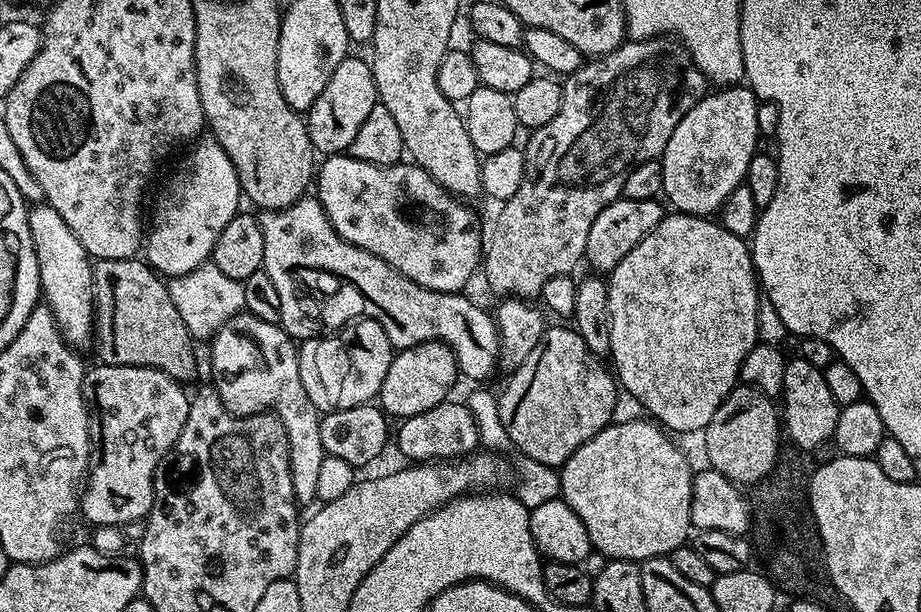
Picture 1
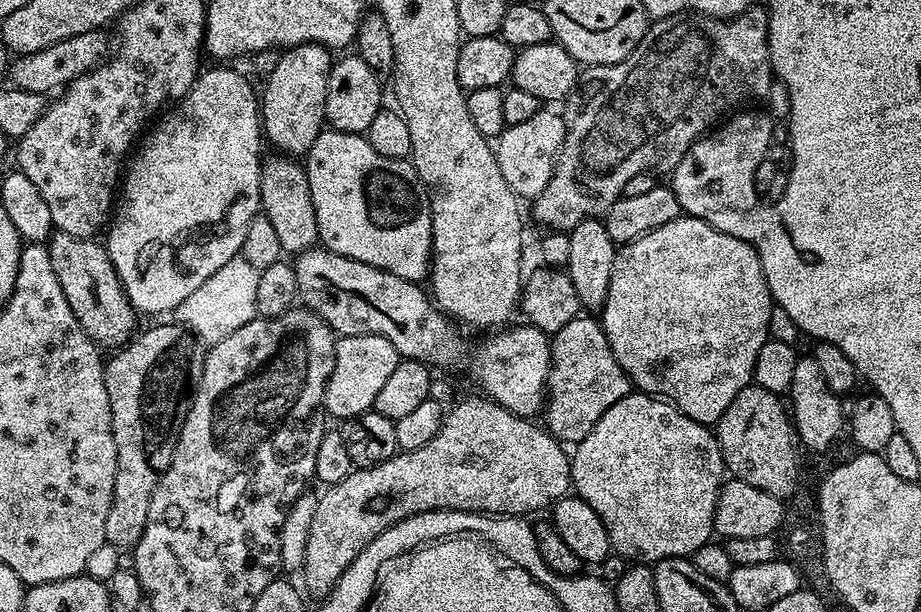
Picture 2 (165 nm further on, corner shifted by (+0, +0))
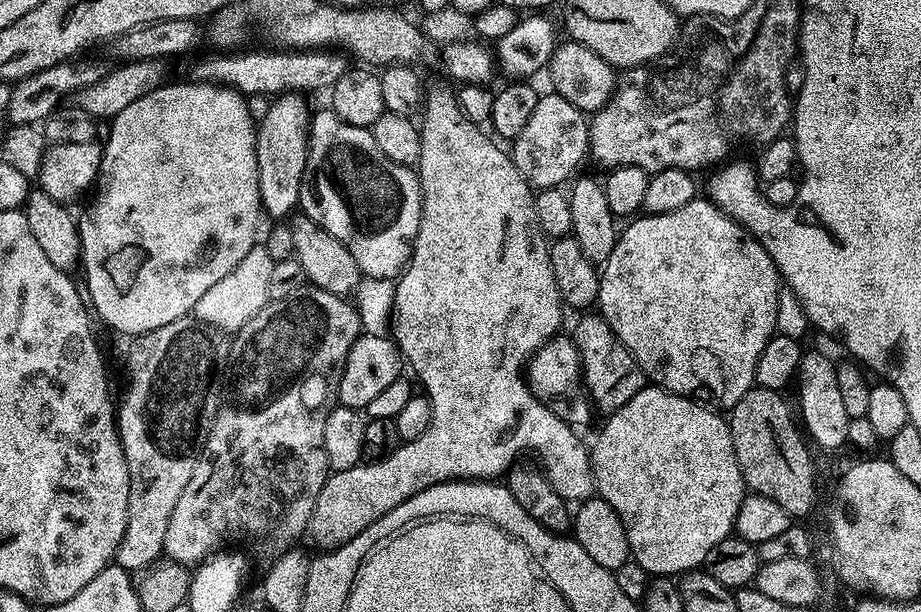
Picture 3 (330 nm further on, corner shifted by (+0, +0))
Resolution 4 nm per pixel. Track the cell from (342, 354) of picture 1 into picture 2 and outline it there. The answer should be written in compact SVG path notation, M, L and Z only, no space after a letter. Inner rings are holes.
M341 336L336 342L334 370L324 391L324 406L329 417L347 418L369 411L378 398L378 390L400 365L401 355L381 336Z

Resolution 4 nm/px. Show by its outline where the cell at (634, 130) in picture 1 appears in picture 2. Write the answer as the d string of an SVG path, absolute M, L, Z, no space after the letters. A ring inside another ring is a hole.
M753 6L748 11L728 19L709 16L702 12L676 12L672 16L653 19L648 25L648 32L642 38L642 42L638 42L635 50L626 58L622 58L622 62L617 64L593 64L583 69L582 83L568 97L566 101L568 109L563 109L562 112L566 134L556 159L556 168L552 172L552 177L546 182L542 194L536 197L531 205L537 222L545 224L543 227L548 230L571 230L578 222L603 217L604 213L608 211L608 207L624 195L626 182L630 182L630 178L634 178L634 174L642 174L647 171L653 174L659 174L659 172L671 173L672 169L678 166L678 162L682 162L682 154L686 154L686 150L690 150L690 146L695 140L705 135L717 121L727 117L733 110L747 105L744 104L747 100L756 100L759 96L760 99L767 97L773 79L774 73L770 62L770 46L768 45L767 7Z

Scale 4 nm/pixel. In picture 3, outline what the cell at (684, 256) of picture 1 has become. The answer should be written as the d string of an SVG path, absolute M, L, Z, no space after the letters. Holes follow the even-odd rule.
M707 198L691 200L686 206L682 206L682 210L670 210L666 214L640 214L625 224L628 225L625 228L623 225L622 231L617 235L614 250L610 250L610 258L604 263L600 272L599 315L603 316L610 330L614 330L622 346L630 350L630 354L638 362L645 377L655 387L665 388L676 396L686 396L690 400L715 406L720 410L731 410L756 384L758 358L762 358L762 350L766 350L766 342L770 342L770 338L777 335L776 319L778 298L782 291L782 277L776 271L776 263L772 261L763 243L753 233L747 232L741 224L731 220L721 208L716 207Z

